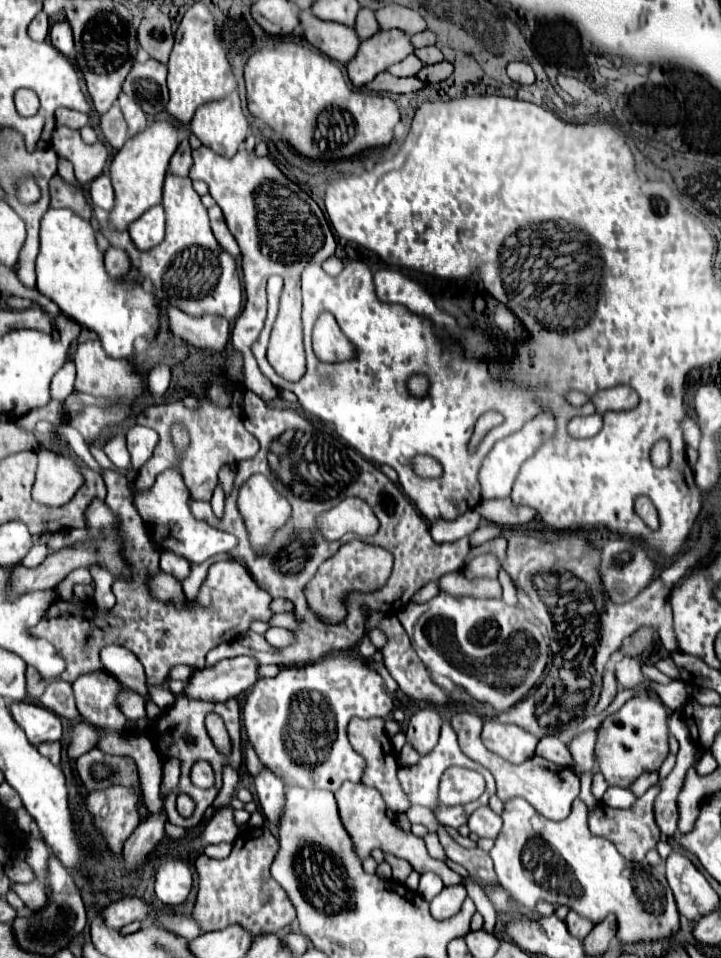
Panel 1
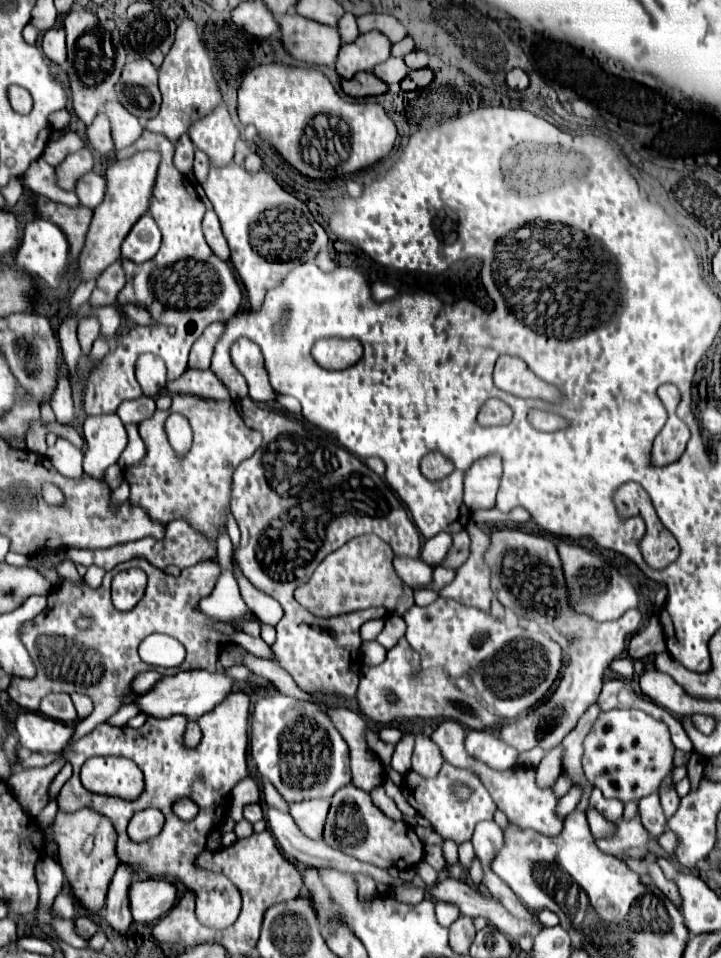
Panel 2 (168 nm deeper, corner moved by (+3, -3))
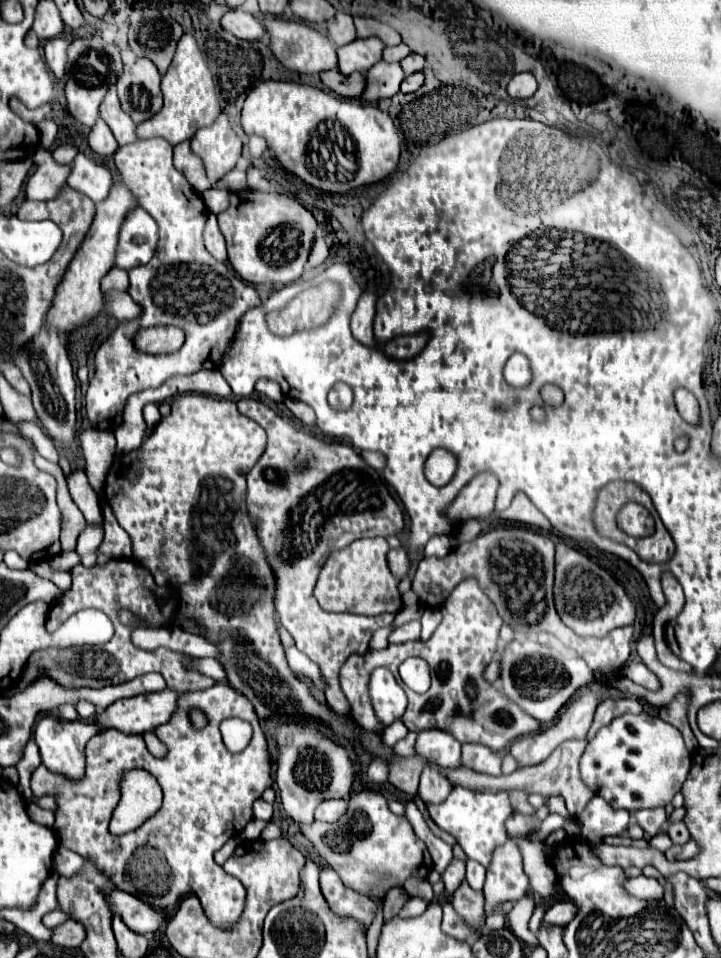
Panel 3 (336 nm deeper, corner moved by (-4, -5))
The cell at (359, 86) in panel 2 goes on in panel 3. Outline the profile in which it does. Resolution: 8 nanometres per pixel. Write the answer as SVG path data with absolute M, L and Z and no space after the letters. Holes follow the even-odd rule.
M333 69L333 71L323 71L319 77L331 91L343 97L361 97L365 89L365 77L361 73L341 75L339 71Z

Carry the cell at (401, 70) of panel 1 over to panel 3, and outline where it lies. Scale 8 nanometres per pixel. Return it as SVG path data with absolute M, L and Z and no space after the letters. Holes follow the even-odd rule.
M379 61L375 67L371 67L365 75L367 87L361 95L363 101L377 101L385 97L393 97L399 93L399 85L405 79L405 73L399 63L385 63Z

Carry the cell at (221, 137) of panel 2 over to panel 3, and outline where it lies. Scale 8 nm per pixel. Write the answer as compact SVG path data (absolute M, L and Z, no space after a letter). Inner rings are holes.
M219 115L213 125L203 127L191 139L191 151L203 161L211 183L227 175L241 157L241 139L231 129L227 115Z

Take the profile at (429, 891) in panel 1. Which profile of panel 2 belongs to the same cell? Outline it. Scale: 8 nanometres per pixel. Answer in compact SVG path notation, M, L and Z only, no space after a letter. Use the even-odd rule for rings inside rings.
M428 863L420 865L420 877L426 881L426 885L436 885L438 883L438 871L430 867Z

